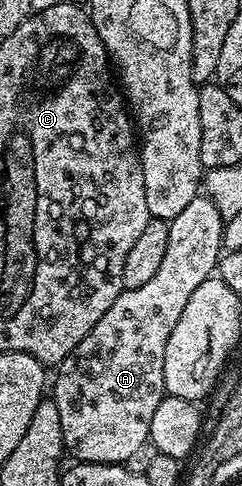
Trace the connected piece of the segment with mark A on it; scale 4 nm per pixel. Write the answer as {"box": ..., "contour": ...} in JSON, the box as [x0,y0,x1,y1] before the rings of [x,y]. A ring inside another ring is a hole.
{"box":[52,193,224,465],"contour":[[[200,193],[188,201],[187,207],[169,220],[169,225],[168,249],[157,273],[145,285],[140,285],[140,289],[123,289],[116,301],[112,301],[112,309],[108,309],[108,313],[104,313],[104,317],[92,325],[84,341],[72,349],[63,363],[57,364],[58,376],[52,379],[52,402],[56,409],[60,409],[62,446],[69,454],[71,451],[75,455],[75,460],[126,465],[142,446],[147,446],[152,413],[156,413],[156,405],[160,405],[160,401],[167,396],[164,385],[164,345],[168,345],[168,337],[172,337],[172,329],[176,329],[176,321],[180,321],[180,313],[184,313],[188,297],[196,293],[196,285],[215,274],[218,260],[224,254],[224,220],[206,193]]]}

